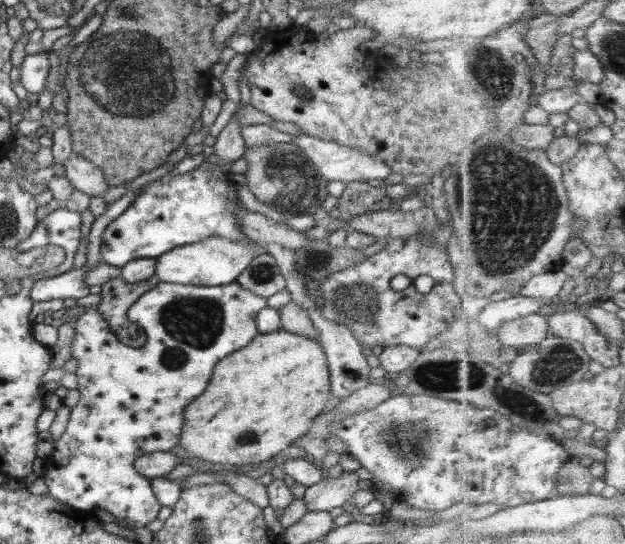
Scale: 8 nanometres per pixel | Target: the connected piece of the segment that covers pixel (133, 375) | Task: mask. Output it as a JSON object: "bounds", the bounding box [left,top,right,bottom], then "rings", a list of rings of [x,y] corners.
{"bounds":[41,283,266,526],"rings":[[[157,283],[154,288],[144,292],[138,300],[130,305],[130,308],[126,311],[127,319],[137,324],[144,331],[146,342],[144,346],[140,348],[131,348],[125,346],[119,341],[115,335],[109,331],[109,326],[106,321],[99,316],[98,311],[94,306],[88,306],[88,309],[78,315],[75,321],[75,335],[70,344],[70,350],[72,350],[71,358],[76,360],[78,367],[75,374],[77,380],[77,390],[81,394],[80,400],[76,405],[69,410],[69,419],[66,425],[66,429],[60,438],[54,442],[54,448],[51,455],[47,458],[44,465],[44,473],[41,476],[44,484],[47,486],[48,495],[52,499],[58,501],[58,503],[66,504],[70,508],[84,511],[94,511],[104,518],[126,518],[128,522],[136,526],[146,526],[148,522],[152,522],[156,518],[156,513],[160,510],[160,504],[156,501],[151,489],[149,479],[140,476],[135,471],[133,462],[138,456],[144,456],[156,451],[171,451],[179,443],[179,436],[183,425],[183,410],[186,408],[186,404],[190,404],[190,401],[194,400],[196,396],[200,396],[206,388],[206,384],[210,382],[210,376],[212,376],[212,368],[218,360],[222,360],[239,348],[244,348],[246,344],[250,342],[257,335],[257,328],[255,325],[255,314],[261,309],[266,307],[266,300],[260,296],[256,296],[248,290],[242,289],[237,283],[224,284],[224,286],[212,286],[212,287],[200,287],[197,285],[182,285],[172,283]]]}

